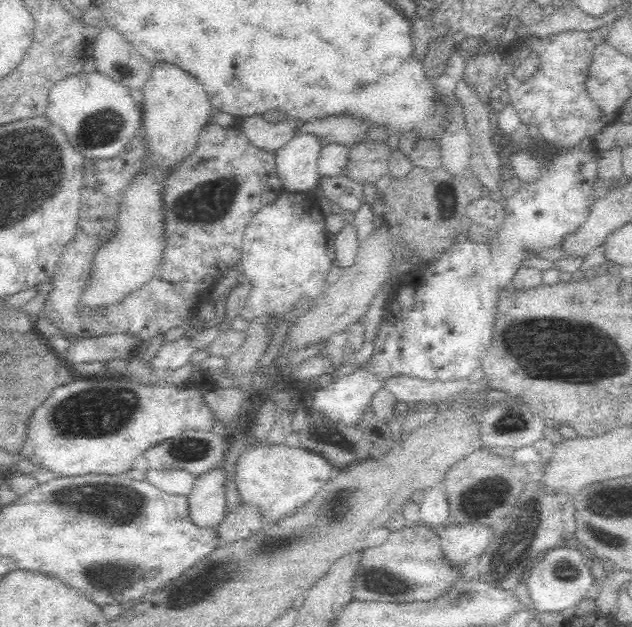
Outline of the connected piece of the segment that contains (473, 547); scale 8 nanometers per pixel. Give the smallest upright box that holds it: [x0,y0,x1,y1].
[440,524,494,560]

